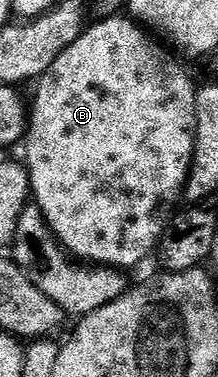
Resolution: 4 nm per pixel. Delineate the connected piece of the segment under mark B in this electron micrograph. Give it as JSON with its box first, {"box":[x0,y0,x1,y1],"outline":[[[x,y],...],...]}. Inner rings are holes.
{"box":[23,16,198,272],"outline":[[[105,16],[97,21],[101,22],[94,26],[92,23],[36,83],[37,99],[31,102],[29,128],[23,143],[23,162],[29,171],[32,201],[43,212],[49,231],[62,247],[82,263],[129,272],[132,266],[139,265],[152,250],[154,253],[158,249],[165,227],[178,205],[176,202],[182,201],[185,181],[189,178],[189,169],[193,163],[193,126],[197,123],[195,100],[198,87],[193,86],[188,72],[168,54],[170,51],[164,45],[156,46],[152,42],[154,39],[132,17]]]}

